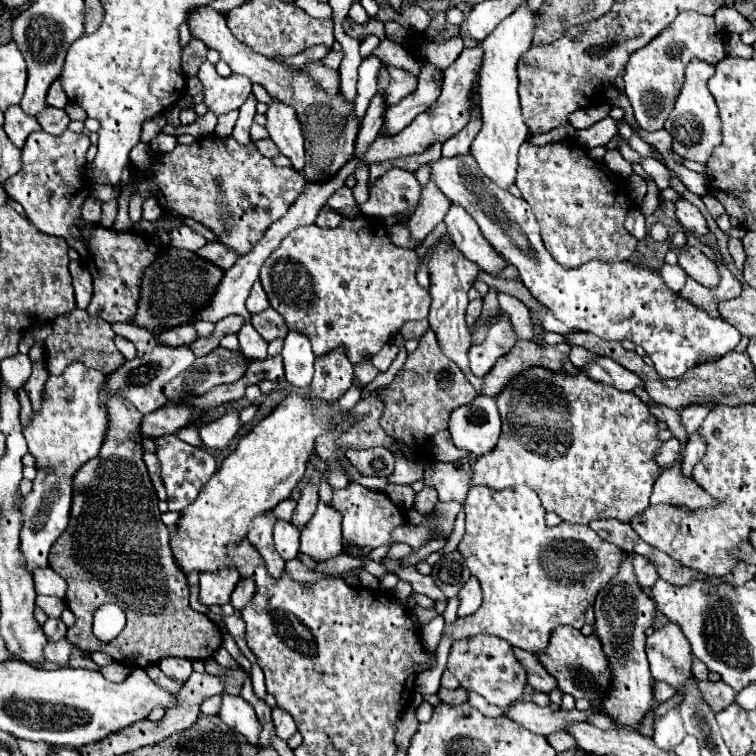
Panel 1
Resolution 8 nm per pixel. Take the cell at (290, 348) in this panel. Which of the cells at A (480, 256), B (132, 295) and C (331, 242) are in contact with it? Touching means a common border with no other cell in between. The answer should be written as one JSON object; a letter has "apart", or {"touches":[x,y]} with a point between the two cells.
{"A":"apart","B":"apart","C":{"touches":[308,341]}}

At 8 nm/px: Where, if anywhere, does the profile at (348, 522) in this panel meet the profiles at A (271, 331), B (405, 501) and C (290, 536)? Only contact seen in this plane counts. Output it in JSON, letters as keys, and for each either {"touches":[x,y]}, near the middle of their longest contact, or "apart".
{"A":"apart","B":{"touches":[393,502]},"C":"apart"}

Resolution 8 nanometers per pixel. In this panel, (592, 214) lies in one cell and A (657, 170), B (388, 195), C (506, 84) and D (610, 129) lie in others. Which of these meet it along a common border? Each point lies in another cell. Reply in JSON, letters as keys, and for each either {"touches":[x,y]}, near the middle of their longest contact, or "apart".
{"A":"apart","B":"apart","C":{"touches":[518,162]},"D":{"touches":[580,143]}}

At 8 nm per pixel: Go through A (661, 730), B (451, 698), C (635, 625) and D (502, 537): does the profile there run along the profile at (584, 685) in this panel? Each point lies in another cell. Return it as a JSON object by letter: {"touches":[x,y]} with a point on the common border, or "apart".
{"A":"apart","B":"apart","C":{"touches":[608,665]},"D":{"touches":[553,631]}}

